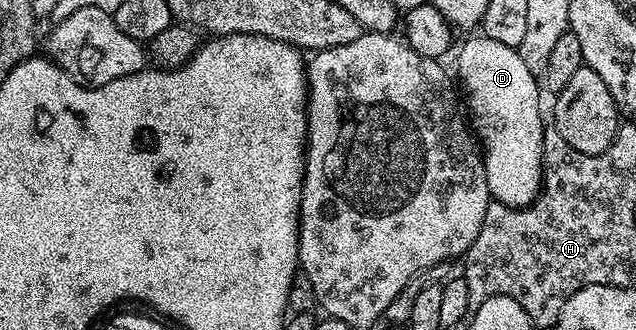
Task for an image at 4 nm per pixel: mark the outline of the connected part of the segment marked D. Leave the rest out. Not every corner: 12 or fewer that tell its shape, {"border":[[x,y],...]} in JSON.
{"border":[[463,42],[457,79],[488,190],[542,191],[540,80],[517,48]]}

